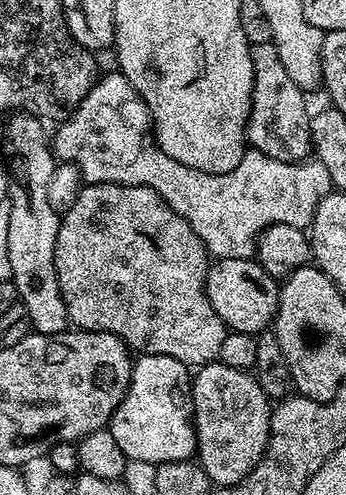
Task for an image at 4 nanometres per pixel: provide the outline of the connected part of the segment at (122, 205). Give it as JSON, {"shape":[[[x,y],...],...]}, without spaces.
{"shape":[[[90,183],[82,186],[77,192],[75,201],[64,208],[61,215],[59,237],[55,241],[55,273],[59,277],[59,289],[63,305],[67,305],[70,324],[82,331],[111,333],[124,341],[129,346],[130,352],[175,357],[175,361],[183,361],[190,369],[204,367],[206,363],[214,362],[220,356],[227,328],[224,321],[215,313],[215,309],[211,309],[211,301],[207,301],[205,278],[210,266],[211,256],[206,251],[203,241],[199,241],[195,229],[191,229],[191,225],[187,225],[187,221],[183,221],[183,217],[179,217],[179,213],[175,213],[175,209],[171,209],[171,205],[167,205],[167,201],[159,197],[159,193],[155,193],[155,189],[118,183]]]}

